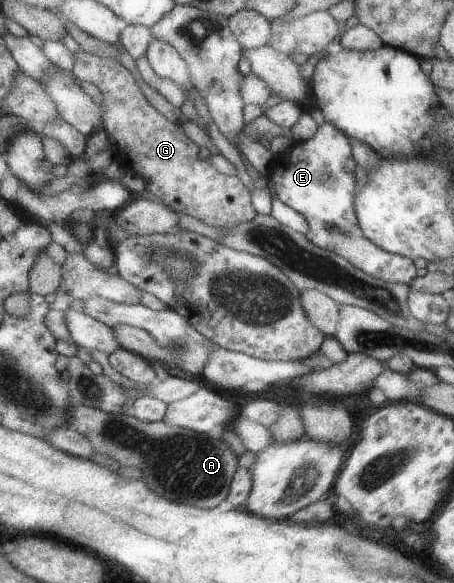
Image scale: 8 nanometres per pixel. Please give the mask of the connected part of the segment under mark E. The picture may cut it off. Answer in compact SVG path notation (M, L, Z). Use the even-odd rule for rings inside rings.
M323 122L312 138L293 143L283 154L272 156L267 166L266 180L279 202L305 218L308 230L304 236L311 244L337 254L375 279L387 283L409 283L415 277L413 261L374 246L357 226L353 212L355 165L347 137L331 122Z

